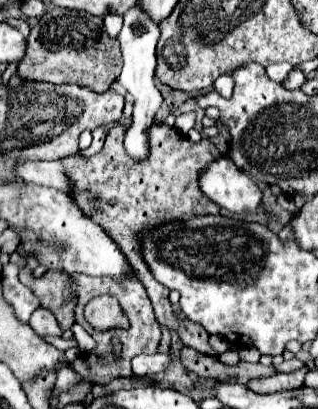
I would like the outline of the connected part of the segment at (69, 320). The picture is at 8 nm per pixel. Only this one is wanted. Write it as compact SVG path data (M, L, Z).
M25 267L19 273L19 281L27 285L39 297L41 305L55 315L59 327L71 327L75 323L75 293L71 291L69 277L63 271L47 271L43 277L35 279L31 271Z

